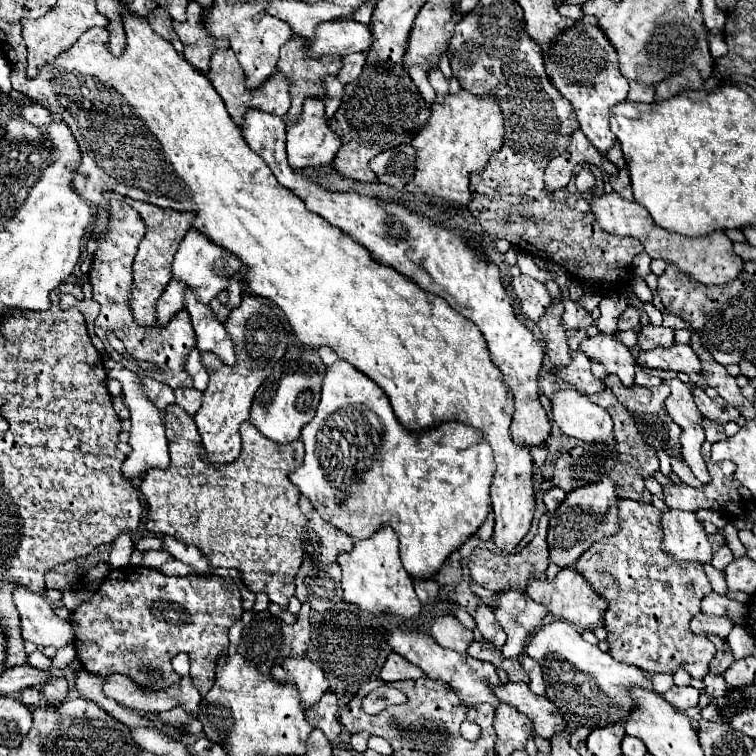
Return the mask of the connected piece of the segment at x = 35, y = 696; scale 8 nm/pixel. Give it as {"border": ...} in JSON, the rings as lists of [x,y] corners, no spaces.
{"border":[[[28,688],[28,690],[22,690],[20,700],[22,700],[28,708],[34,708],[34,706],[40,702],[40,690],[38,690],[38,688]]]}

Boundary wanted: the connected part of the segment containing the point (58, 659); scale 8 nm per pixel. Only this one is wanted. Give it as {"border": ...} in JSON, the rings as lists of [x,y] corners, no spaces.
{"border":[[[70,644],[70,646],[64,646],[64,648],[60,648],[58,652],[56,652],[56,656],[52,658],[52,666],[54,668],[60,668],[60,670],[64,670],[64,668],[68,668],[70,666],[70,662],[76,658],[76,652],[74,652],[74,646]]]}

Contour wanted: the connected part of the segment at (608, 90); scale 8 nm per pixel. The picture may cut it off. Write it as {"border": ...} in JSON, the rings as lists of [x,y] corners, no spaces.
{"border":[[[574,20],[574,26],[570,26],[566,34],[562,32],[562,36],[558,36],[548,50],[544,50],[544,64],[552,86],[574,106],[580,130],[602,154],[606,154],[616,142],[612,130],[608,128],[608,110],[626,100],[628,94],[628,80],[618,70],[618,52],[612,42],[604,36],[598,24]]]}

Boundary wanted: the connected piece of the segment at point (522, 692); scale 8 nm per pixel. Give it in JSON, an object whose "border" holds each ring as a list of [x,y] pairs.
{"border":[[[506,682],[502,686],[494,686],[494,694],[500,702],[506,702],[518,708],[522,714],[528,714],[536,734],[546,740],[550,740],[556,732],[562,732],[566,726],[554,702],[550,702],[546,696],[534,694],[526,682]]]}

